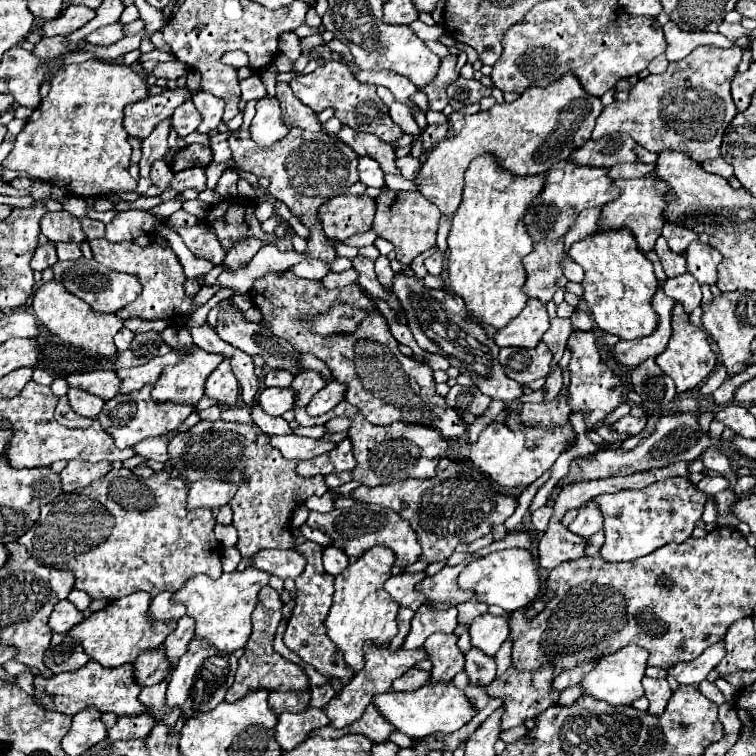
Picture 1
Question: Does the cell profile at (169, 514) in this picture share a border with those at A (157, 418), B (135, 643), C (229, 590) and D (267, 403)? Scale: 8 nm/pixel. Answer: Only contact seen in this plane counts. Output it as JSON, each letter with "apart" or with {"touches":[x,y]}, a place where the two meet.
{"A":"apart","B":{"touches":[132,593]},"C":{"touches":[198,575]},"D":"apart"}

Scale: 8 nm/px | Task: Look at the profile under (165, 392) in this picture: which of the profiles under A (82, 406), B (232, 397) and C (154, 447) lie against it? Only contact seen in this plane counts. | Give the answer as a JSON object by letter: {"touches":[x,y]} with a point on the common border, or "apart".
{"A":"apart","B":{"touches":[209,375]},"C":"apart"}

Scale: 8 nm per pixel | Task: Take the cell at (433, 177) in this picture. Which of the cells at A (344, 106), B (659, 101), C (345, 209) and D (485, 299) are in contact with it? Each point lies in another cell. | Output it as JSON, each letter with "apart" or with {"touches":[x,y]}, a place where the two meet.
{"A":"apart","B":{"touches":[595,122]},"C":"apart","D":{"touches":[499,165]}}

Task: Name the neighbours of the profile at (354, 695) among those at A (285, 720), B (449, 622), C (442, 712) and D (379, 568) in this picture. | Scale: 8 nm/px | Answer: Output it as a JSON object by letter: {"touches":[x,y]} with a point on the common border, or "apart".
{"A":{"touches":[326,715]},"B":{"touches":[411,649]},"C":{"touches":[378,693]},"D":{"touches":[363,654]}}

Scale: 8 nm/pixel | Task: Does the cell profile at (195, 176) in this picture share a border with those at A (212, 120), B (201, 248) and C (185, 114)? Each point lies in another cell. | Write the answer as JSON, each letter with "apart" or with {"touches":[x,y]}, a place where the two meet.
{"A":"apart","B":"apart","C":"apart"}

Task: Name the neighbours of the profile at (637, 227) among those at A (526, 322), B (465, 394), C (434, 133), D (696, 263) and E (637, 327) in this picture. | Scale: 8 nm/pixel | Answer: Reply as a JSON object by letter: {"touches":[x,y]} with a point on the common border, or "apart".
{"A":"apart","B":"apart","C":"apart","D":"apart","E":{"touches":[628,230]}}

